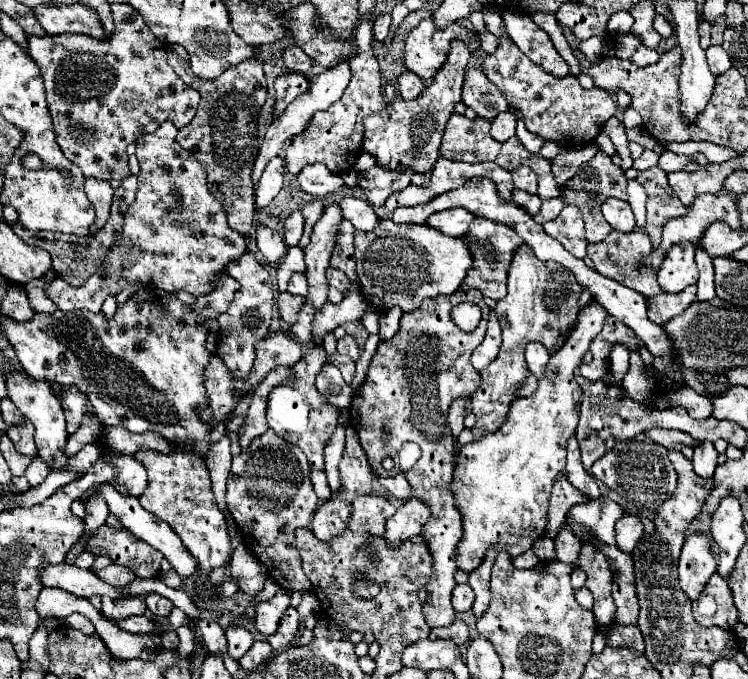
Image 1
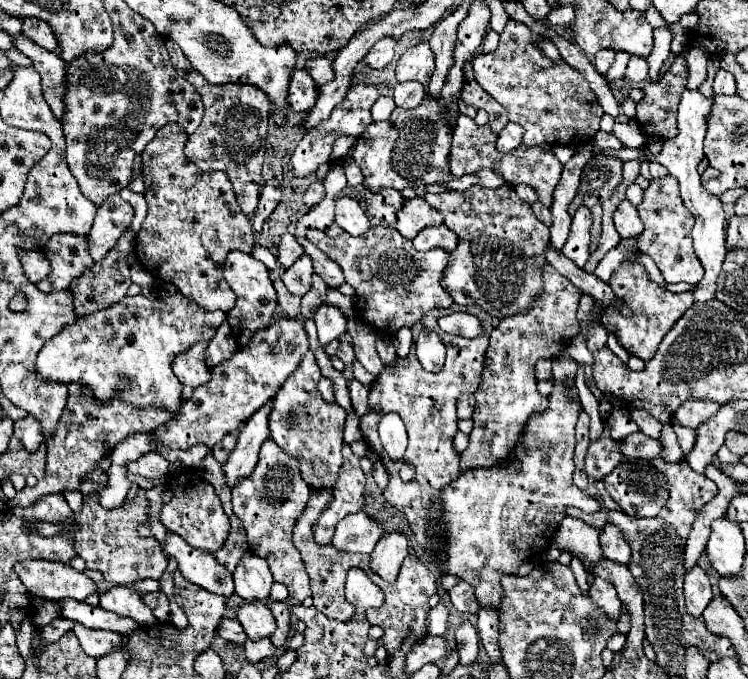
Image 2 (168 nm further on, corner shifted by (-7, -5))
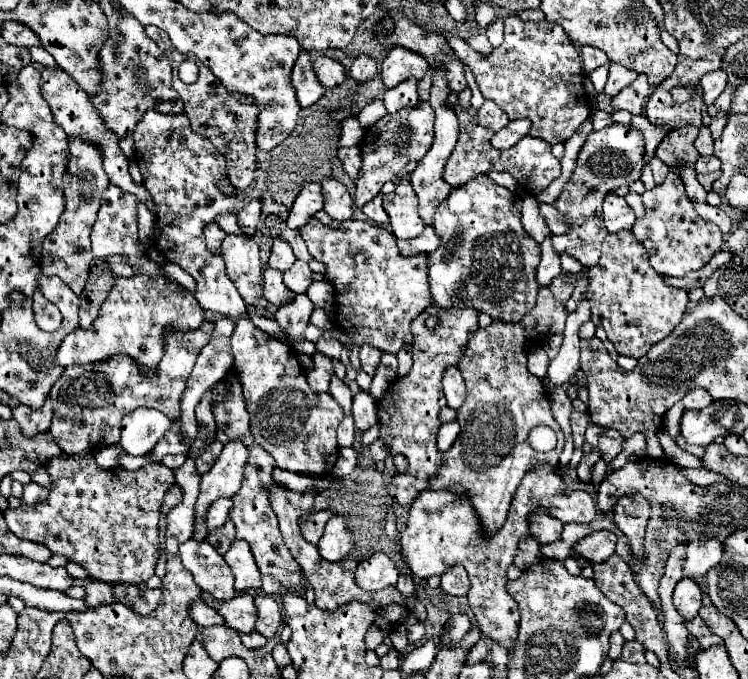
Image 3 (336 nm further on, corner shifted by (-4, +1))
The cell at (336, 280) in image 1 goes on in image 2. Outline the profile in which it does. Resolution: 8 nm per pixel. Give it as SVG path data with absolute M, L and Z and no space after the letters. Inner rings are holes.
M297 236L297 242L303 246L305 254L313 260L315 274L319 274L325 280L327 286L339 286L339 284L345 282L339 266L335 266L335 262L331 262L319 248L315 248L315 244L307 242L307 238L303 238L303 236Z

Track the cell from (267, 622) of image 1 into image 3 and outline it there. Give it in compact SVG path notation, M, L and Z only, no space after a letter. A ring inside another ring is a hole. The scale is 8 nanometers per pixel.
M240 594L222 602L218 612L224 616L226 626L238 632L252 632L256 626L256 604L250 594Z

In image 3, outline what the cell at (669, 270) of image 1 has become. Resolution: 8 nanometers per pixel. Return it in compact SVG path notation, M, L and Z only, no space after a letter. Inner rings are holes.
M674 170L668 172L662 184L646 190L642 194L642 200L646 214L634 222L632 234L650 254L650 264L658 274L684 276L686 272L702 268L716 252L720 252L724 242L720 228L696 214L690 198L686 196L684 184L680 182L680 176Z

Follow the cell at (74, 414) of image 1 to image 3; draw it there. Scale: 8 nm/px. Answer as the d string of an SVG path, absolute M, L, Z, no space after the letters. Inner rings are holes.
M206 320L198 330L188 334L168 334L166 354L160 360L156 374L146 374L126 354L116 354L106 362L68 366L50 392L54 420L48 434L60 444L64 452L94 454L102 446L120 442L120 420L136 408L156 408L166 416L180 416L180 398L186 388L186 380L194 368L200 350L208 344L214 322Z

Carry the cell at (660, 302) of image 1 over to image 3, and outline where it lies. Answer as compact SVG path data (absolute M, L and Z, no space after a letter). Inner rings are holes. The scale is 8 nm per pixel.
M630 230L606 236L602 256L588 272L588 280L590 286L586 298L590 300L592 322L606 330L608 340L622 356L646 356L656 342L664 340L674 330L688 304L688 292L664 284L662 276L650 266L644 246Z

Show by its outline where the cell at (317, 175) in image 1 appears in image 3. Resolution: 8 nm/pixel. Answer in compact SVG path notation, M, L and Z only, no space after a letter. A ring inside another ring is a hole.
M308 182L304 184L304 188L300 190L290 216L288 216L288 228L298 230L300 226L304 226L308 222L310 216L314 216L318 210L322 210L324 206L324 198L322 198L322 186L316 182Z

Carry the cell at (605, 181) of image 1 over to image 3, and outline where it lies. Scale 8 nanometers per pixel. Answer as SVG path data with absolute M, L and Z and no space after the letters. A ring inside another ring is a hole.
M610 124L604 130L592 132L588 136L586 144L578 154L576 170L570 176L570 182L566 184L562 196L556 200L558 212L564 216L564 220L568 220L568 232L564 236L552 236L558 254L568 252L576 260L580 260L582 266L588 268L598 264L600 244L608 236L602 216L604 196L614 188L622 184L632 184L640 178L640 172L644 168L642 154L644 154L642 134L632 126Z

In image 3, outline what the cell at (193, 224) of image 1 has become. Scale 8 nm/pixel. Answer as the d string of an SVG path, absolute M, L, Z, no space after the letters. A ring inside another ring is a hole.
M148 110L132 138L144 186L158 208L152 234L154 250L168 262L182 266L196 280L194 296L204 310L226 318L238 318L246 312L246 304L226 276L222 256L210 252L204 238L204 228L212 224L216 216L236 212L236 196L224 196L224 192L216 188L216 180L228 178L224 156L204 136L192 132L186 114L164 116L156 110Z

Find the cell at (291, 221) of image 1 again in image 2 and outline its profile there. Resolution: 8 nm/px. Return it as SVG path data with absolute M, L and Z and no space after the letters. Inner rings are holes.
M283 234L281 236L281 242L279 242L279 254L277 254L277 260L279 260L279 266L283 270L287 270L289 266L293 266L293 262L303 254L303 248L299 246L299 242L295 242L295 236L293 234Z

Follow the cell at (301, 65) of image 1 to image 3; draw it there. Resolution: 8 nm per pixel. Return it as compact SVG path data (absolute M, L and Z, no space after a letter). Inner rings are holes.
M328 56L316 58L312 62L312 66L314 66L314 72L316 72L316 76L324 88L332 88L332 86L344 82L344 78L346 78L344 66L340 62L328 58Z

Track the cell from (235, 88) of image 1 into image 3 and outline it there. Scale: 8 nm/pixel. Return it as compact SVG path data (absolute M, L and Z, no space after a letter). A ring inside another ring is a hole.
M148 26L146 28L148 36L164 50L164 54L168 56L168 60L172 62L172 72L174 72L174 88L180 92L180 98L186 102L186 116L190 118L190 126L196 134L206 136L214 146L218 146L218 150L222 152L222 156L226 158L226 166L228 166L228 178L234 184L236 190L244 190L250 186L250 182L254 180L254 170L256 170L256 116L258 116L258 108L252 100L252 96L240 96L240 92L228 92L220 80L216 80L216 76L200 62L196 60L196 64L200 66L200 78L194 84L184 84L178 78L178 66L192 56L180 54L176 52L176 48L172 46L168 34L164 34L160 28L156 26Z

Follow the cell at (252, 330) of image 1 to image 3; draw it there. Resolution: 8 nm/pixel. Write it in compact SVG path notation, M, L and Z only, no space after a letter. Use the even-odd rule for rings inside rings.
M226 236L222 240L222 258L228 278L248 306L256 306L262 294L262 262L258 252L258 244L252 238Z

